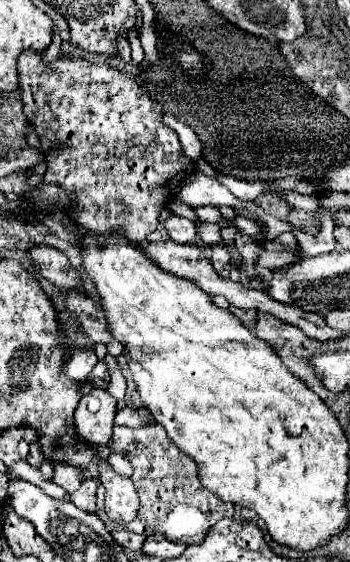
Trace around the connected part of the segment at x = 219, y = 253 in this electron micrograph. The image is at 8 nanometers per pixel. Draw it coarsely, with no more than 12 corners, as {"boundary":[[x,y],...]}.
{"boundary":[[213,247],[211,263],[221,277],[229,277],[231,263],[225,247]]}

